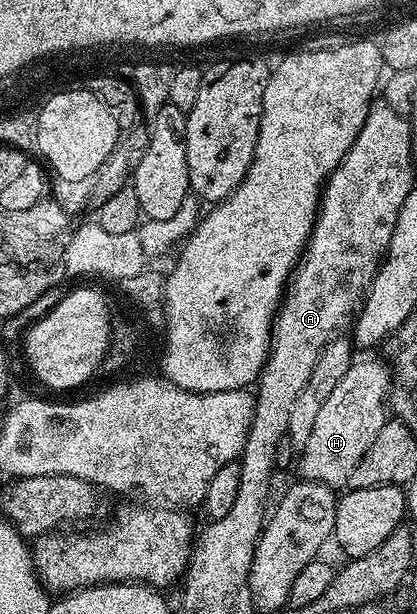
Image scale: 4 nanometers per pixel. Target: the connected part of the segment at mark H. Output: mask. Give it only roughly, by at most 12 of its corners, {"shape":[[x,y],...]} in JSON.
{"shape":[[355,361],[300,448],[301,479],[349,487],[387,418],[391,371]]}

